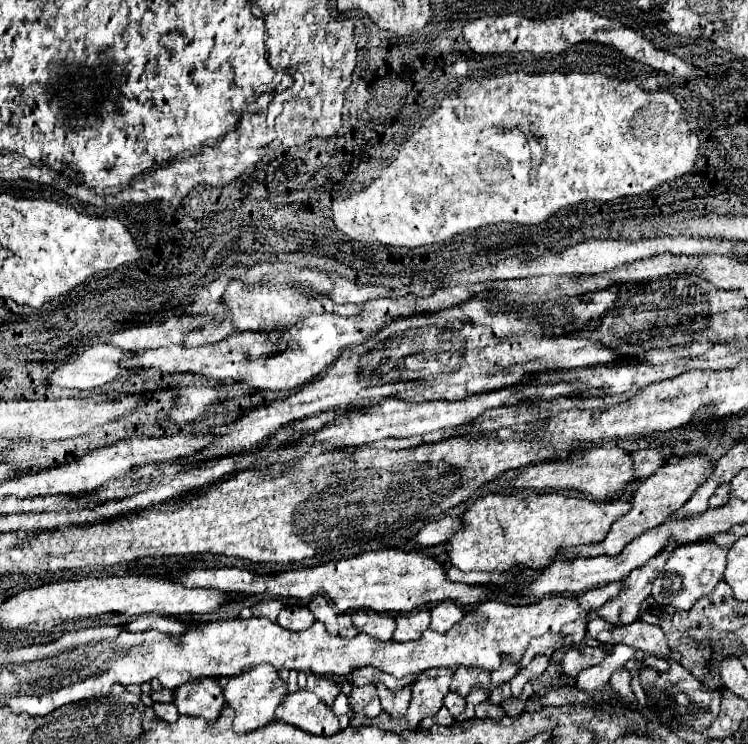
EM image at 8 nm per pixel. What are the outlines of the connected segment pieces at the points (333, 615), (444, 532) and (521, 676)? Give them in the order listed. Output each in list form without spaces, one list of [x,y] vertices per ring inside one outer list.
[[[313,597],[307,607],[315,615],[315,621],[321,621],[331,635],[337,635],[337,611],[333,609],[333,603],[327,597]]]
[[[443,517],[437,521],[427,523],[427,527],[423,527],[417,535],[415,535],[415,543],[417,545],[439,545],[445,543],[459,527],[459,517]]]
[[[537,655],[527,667],[523,667],[523,669],[509,681],[509,683],[511,683],[511,693],[513,693],[513,697],[519,697],[521,691],[523,691],[523,685],[525,685],[527,681],[535,679],[537,675],[541,675],[547,665],[549,665],[549,657]]]

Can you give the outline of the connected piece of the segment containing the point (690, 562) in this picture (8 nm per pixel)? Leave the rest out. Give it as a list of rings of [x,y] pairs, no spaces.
[[[695,541],[689,545],[679,545],[667,559],[663,571],[659,573],[659,579],[655,579],[651,597],[657,605],[663,607],[675,607],[689,611],[701,597],[709,595],[713,587],[723,579],[725,571],[725,559],[727,559],[729,547],[719,547],[717,543],[707,541]]]

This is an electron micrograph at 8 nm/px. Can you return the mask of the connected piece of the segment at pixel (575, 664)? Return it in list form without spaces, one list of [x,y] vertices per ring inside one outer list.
[[[575,645],[575,647],[569,647],[565,653],[563,653],[563,659],[559,661],[561,663],[561,669],[565,675],[571,675],[575,677],[579,671],[583,669],[589,669],[597,663],[601,663],[605,657],[609,655],[609,651],[603,647],[587,647],[587,645]]]

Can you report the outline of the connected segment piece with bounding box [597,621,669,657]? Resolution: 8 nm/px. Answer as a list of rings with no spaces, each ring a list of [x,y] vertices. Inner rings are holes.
[[[637,621],[637,623],[627,623],[627,625],[617,625],[613,629],[601,631],[597,635],[597,641],[601,643],[627,643],[631,647],[639,647],[649,655],[657,655],[657,657],[665,657],[669,653],[667,641],[663,637],[663,633],[655,627],[655,625],[647,625],[645,621]]]

